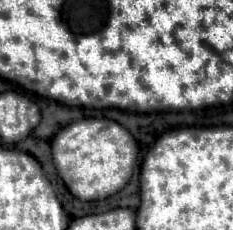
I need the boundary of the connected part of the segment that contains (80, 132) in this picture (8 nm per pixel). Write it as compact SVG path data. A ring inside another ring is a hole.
M84 118L72 122L62 128L52 140L52 158L56 172L68 190L82 202L104 200L120 192L132 176L136 154L138 144L132 134L118 122L106 118Z

